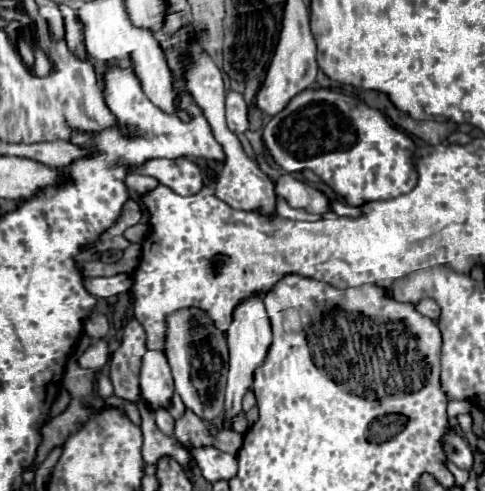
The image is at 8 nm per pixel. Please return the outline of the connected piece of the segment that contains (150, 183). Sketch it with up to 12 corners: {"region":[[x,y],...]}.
{"region":[[130,174],[126,184],[134,194],[146,194],[158,186],[152,176]]}

